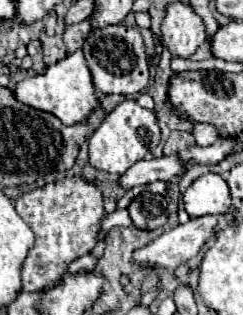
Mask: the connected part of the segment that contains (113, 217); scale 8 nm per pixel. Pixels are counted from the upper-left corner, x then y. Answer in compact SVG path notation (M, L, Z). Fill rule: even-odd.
M115 210L113 214L109 214L103 222L101 222L101 232L99 232L99 238L105 236L113 226L131 226L131 218L129 218L129 212L127 210Z

